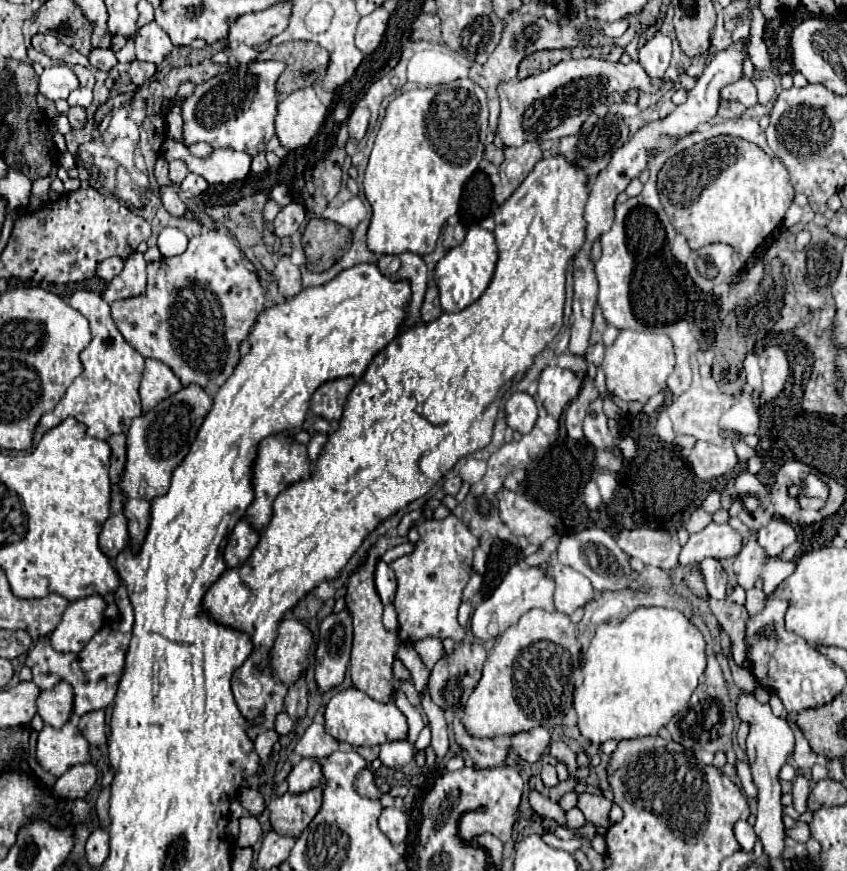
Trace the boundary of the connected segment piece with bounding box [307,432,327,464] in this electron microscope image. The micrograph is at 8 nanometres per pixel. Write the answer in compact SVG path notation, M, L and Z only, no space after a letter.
M317 432L311 436L311 440L309 444L307 444L307 450L309 450L309 458L311 458L311 464L317 460L317 456L319 456L319 452L323 450L325 442L327 442L327 434L319 434L319 432Z

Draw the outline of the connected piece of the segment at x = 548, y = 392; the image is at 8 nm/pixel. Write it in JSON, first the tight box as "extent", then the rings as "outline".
{"extent":[537,366,581,418],"outline":[[[547,366],[539,376],[537,394],[547,414],[553,418],[559,418],[563,414],[563,408],[579,396],[579,390],[581,390],[581,378],[571,370],[563,370],[559,366]]]}

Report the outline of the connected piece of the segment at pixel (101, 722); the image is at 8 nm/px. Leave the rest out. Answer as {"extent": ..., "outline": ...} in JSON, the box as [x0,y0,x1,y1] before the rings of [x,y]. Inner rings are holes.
{"extent":[79,710,107,746],"outline":[[[93,710],[81,716],[79,720],[79,730],[85,736],[85,740],[91,746],[101,746],[107,742],[107,732],[105,732],[105,712],[103,710]]]}

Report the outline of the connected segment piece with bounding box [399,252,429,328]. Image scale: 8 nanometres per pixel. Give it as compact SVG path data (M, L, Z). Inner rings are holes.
M405 252L399 256L399 260L403 262L403 276L411 286L411 302L409 302L409 316L405 316L403 326L411 328L413 324L419 322L419 310L423 304L423 296L429 284L429 272L425 268L425 262L421 256Z

